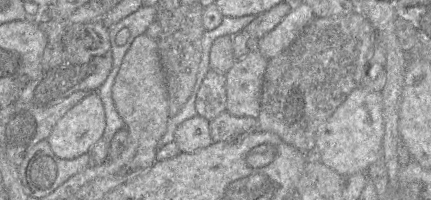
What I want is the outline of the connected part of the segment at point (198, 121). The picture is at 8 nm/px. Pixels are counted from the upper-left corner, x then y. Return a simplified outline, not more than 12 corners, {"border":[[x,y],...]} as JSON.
{"border":[[199,115],[176,128],[182,153],[211,145],[209,120]]}

